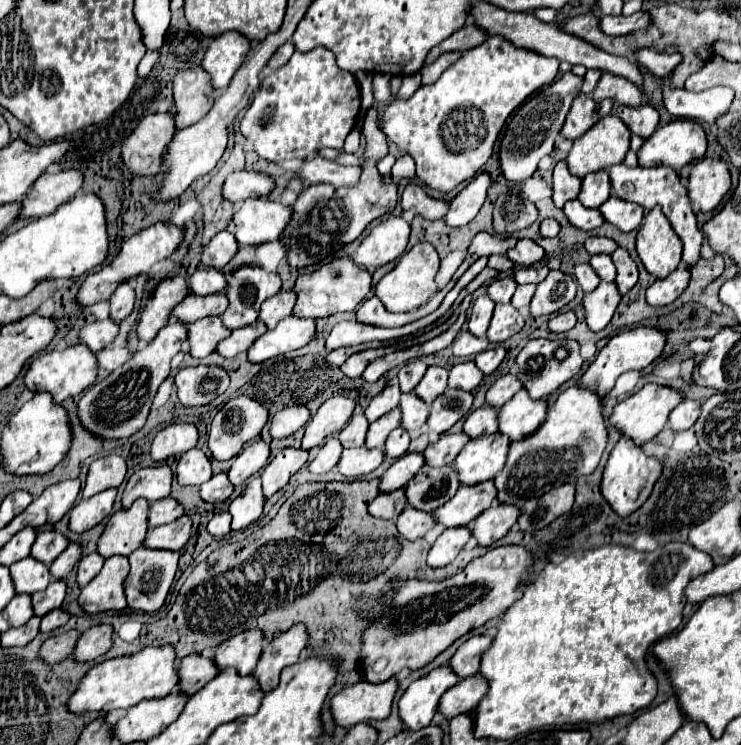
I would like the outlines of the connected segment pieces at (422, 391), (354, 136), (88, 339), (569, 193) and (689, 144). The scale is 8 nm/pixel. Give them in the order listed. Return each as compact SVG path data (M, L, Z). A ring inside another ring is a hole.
M430 366L422 378L422 382L416 386L416 394L426 400L428 404L432 404L444 390L446 390L446 382L448 382L448 370L440 368L440 366Z
M356 126L356 128L354 128L354 130L348 134L348 138L346 138L344 152L354 154L354 152L360 148L360 138L362 138L362 130L360 130L360 126Z
M112 318L108 320L100 320L100 322L92 322L92 324L86 324L80 332L80 342L84 342L90 350L102 350L106 348L116 336L118 336L118 330L120 330L120 324L114 322Z
M558 162L554 166L554 186L552 186L554 194L552 194L552 200L558 208L562 208L568 200L578 198L580 186L582 186L582 180L568 172L566 162Z
M672 120L658 128L638 150L640 166L670 166L680 170L692 160L700 160L708 148L708 138L696 120Z

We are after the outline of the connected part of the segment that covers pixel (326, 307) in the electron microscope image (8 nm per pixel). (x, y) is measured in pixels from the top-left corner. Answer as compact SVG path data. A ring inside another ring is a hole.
M332 256L326 262L322 262L314 272L298 276L296 286L294 286L294 290L298 292L298 300L296 300L296 306L294 306L294 316L302 316L302 318L326 318L326 316L336 314L336 312L352 312L366 298L370 288L372 288L372 272L370 270L366 270L360 264L356 264L350 256Z

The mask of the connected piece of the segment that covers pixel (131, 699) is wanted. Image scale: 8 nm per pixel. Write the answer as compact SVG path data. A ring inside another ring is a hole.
M172 644L164 646L146 646L144 650L110 658L100 664L96 664L86 678L78 684L78 690L74 692L74 698L70 698L70 710L84 712L84 710L116 710L116 708L130 708L138 704L144 698L162 698L170 692L178 690L180 678L176 670L176 650Z

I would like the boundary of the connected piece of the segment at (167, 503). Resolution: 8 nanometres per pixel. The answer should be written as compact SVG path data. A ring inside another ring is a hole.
M172 496L156 500L154 504L150 504L150 516L148 516L148 524L150 528L162 526L162 524L170 524L176 518L180 518L184 514L184 508L178 500L174 500Z

